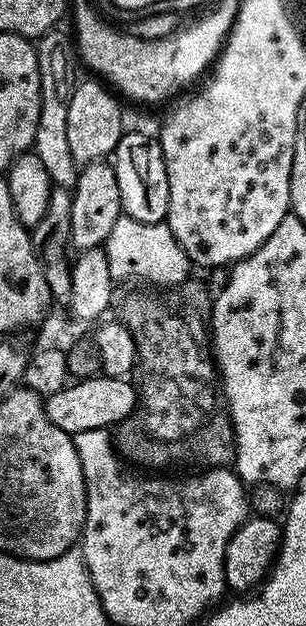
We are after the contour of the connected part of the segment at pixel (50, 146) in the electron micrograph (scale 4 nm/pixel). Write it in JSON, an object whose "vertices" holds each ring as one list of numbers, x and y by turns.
{"vertices":[[60,31,44,33,37,41,39,55,39,74,41,75,41,115,37,119,37,135,33,152,41,159,45,171,49,171,52,186,74,190,75,180,79,178,80,166,69,151,69,111,67,104,77,84,75,69,71,66,77,57,77,49,72,38]]}

